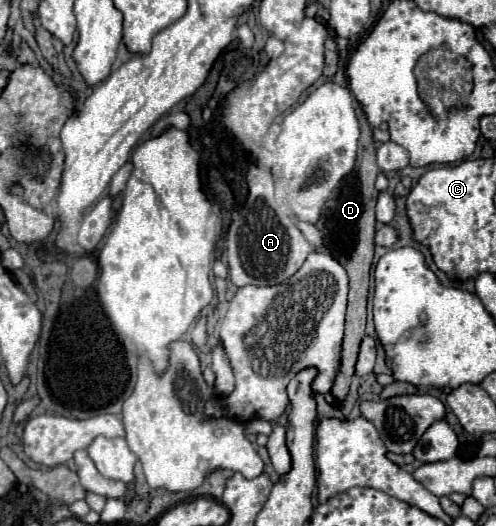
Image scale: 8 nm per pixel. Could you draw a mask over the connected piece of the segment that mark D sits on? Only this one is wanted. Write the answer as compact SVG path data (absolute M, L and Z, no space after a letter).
M362 106L356 108L356 116L362 128L362 138L358 146L358 160L354 172L342 180L342 184L332 192L330 200L324 206L324 212L320 216L320 222L316 224L320 232L324 232L324 246L328 252L346 268L350 278L350 296L348 296L348 312L346 312L346 334L344 334L344 346L342 346L342 368L336 376L336 382L332 386L332 394L336 398L344 398L350 380L354 376L354 364L358 358L358 348L364 338L366 328L366 298L368 298L368 278L370 278L370 266L374 258L374 232L376 232L376 218L374 218L374 206L378 198L378 190L374 188L376 176L380 174L380 168L376 164L376 144L372 138L372 126L366 120L366 114Z

